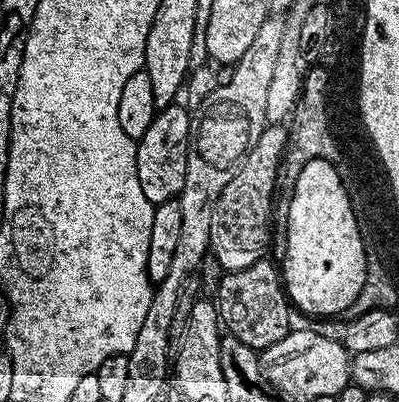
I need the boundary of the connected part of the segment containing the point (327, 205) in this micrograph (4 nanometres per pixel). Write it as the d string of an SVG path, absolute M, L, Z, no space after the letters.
M324 158L309 160L309 164L301 168L301 176L297 176L297 188L293 188L293 200L289 204L287 255L281 260L281 277L288 299L307 314L342 315L343 310L349 308L353 300L357 300L361 284L365 284L367 260L362 234L351 206L349 186L343 183L339 169L335 162Z

